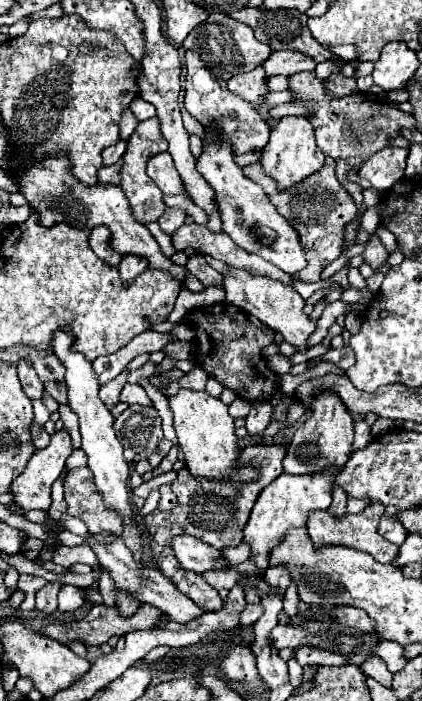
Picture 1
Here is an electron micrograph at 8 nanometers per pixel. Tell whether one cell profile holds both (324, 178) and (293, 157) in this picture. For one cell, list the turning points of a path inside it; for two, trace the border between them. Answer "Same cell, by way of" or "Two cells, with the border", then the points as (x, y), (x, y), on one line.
Two cells, with the border (259, 162), (264, 172), (277, 184), (279, 191), (284, 191), (317, 172), (324, 165), (325, 156)

